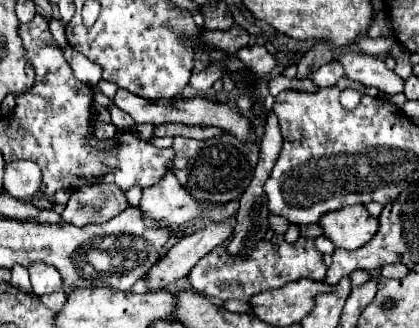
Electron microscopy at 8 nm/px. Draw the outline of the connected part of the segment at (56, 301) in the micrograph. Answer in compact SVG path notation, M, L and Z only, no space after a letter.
M54 292L54 294L48 294L48 296L38 296L38 298L40 298L40 302L44 302L54 312L60 312L64 302L66 302L66 294L64 292Z

